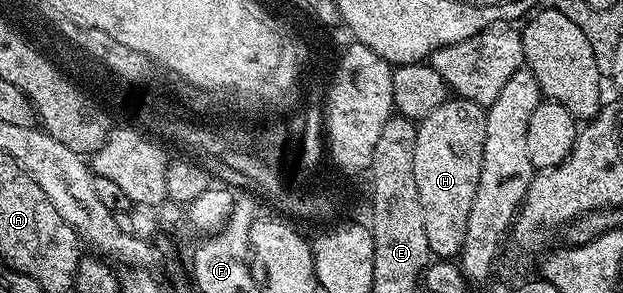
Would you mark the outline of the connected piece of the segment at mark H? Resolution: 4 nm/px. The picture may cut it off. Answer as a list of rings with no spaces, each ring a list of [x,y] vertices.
[[[464,97],[447,99],[417,125],[415,187],[419,187],[423,227],[434,258],[453,259],[461,252],[467,235],[467,215],[471,215],[471,199],[475,199],[479,183],[484,138],[485,109]]]

